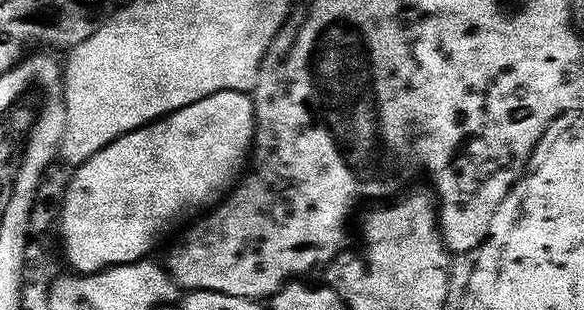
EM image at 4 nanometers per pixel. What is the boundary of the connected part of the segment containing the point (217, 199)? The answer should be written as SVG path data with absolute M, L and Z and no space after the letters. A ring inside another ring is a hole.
M220 92L178 110L161 122L152 122L125 134L77 167L66 188L60 219L62 250L66 253L67 264L74 269L71 271L75 275L98 274L111 266L141 262L153 255L150 253L154 245L173 228L174 222L189 223L219 205L238 185L247 169L255 129L253 97L249 93Z

